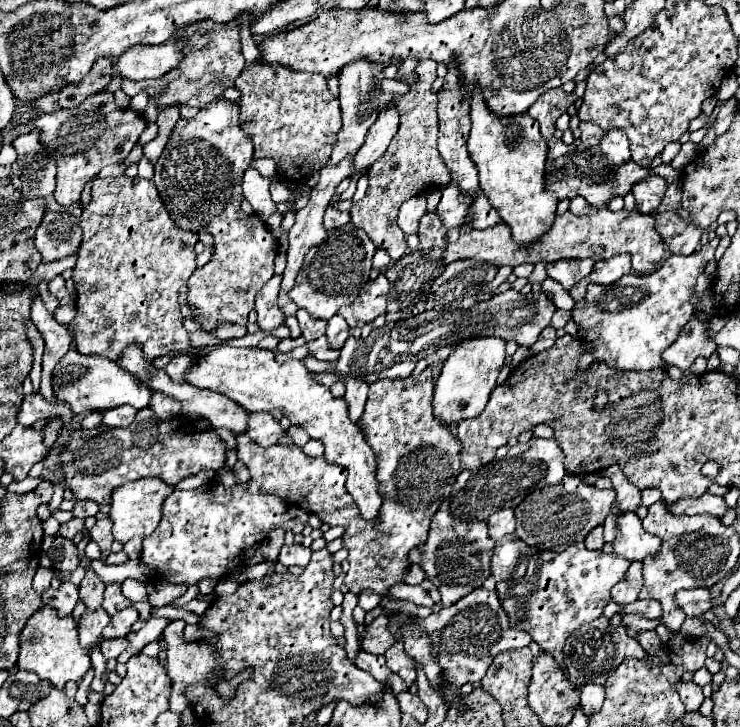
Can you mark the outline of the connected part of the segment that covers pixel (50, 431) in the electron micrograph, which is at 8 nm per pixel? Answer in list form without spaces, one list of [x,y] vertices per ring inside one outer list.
[[[53,418],[53,420],[47,422],[47,426],[45,426],[45,444],[47,444],[47,446],[51,446],[51,444],[57,440],[59,428],[61,428],[61,420]]]

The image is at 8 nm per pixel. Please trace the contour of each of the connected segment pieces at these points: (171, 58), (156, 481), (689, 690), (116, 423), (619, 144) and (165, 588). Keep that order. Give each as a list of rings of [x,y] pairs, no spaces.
[[[169,40],[161,46],[139,46],[129,48],[123,56],[119,56],[115,64],[115,72],[129,80],[145,80],[159,78],[173,70],[183,60],[183,42]]]
[[[141,478],[135,480],[131,484],[125,484],[123,488],[117,488],[113,492],[113,500],[111,500],[111,520],[113,520],[113,536],[119,542],[129,542],[135,536],[149,536],[153,534],[153,530],[157,528],[159,520],[161,520],[161,510],[163,510],[163,502],[165,498],[173,492],[175,488],[165,484],[161,478]]]
[[[679,682],[677,688],[683,704],[687,706],[687,710],[699,710],[703,704],[703,692],[695,682]]]
[[[123,405],[111,412],[105,412],[101,424],[109,426],[109,428],[127,428],[135,420],[135,414],[137,414],[137,410],[133,410],[132,406]]]
[[[609,128],[601,138],[601,150],[613,160],[613,164],[623,164],[631,158],[629,140],[621,128]]]
[[[159,582],[159,584],[149,584],[149,604],[151,606],[167,606],[175,598],[179,598],[187,588],[185,586],[175,586],[169,582]]]

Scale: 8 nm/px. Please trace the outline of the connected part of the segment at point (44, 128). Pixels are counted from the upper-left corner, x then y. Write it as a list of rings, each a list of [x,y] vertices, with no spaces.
[[[99,92],[77,108],[55,110],[39,116],[35,120],[35,128],[41,132],[41,144],[57,162],[57,188],[53,194],[57,204],[69,206],[79,202],[83,186],[101,168],[125,162],[145,126],[145,116],[129,108],[119,108],[113,100],[113,92]]]

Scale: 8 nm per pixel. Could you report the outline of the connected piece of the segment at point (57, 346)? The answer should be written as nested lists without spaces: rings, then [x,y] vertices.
[[[35,296],[35,304],[31,308],[31,320],[35,328],[41,332],[45,340],[45,354],[43,354],[43,378],[41,378],[41,394],[45,400],[55,402],[55,394],[51,390],[51,372],[57,366],[57,362],[67,354],[71,346],[71,332],[67,326],[59,324],[53,314],[47,312],[43,300]]]

